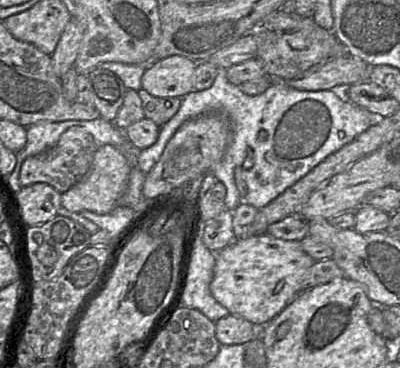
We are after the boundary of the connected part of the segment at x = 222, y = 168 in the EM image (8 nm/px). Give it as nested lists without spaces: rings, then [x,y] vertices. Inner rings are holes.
[[[218,68],[209,88],[192,91],[181,100],[177,113],[160,127],[156,142],[140,151],[138,166],[143,173],[148,173],[185,121],[209,113],[223,113],[230,121],[231,139],[223,158],[211,172],[226,187],[224,204],[229,211],[239,204],[249,204],[258,210],[263,208],[326,157],[367,130],[378,118],[384,118],[332,90],[298,90],[274,82],[262,94],[247,95],[228,81],[225,68]],[[236,180],[243,180],[247,185],[247,194],[243,197],[240,197]]]

